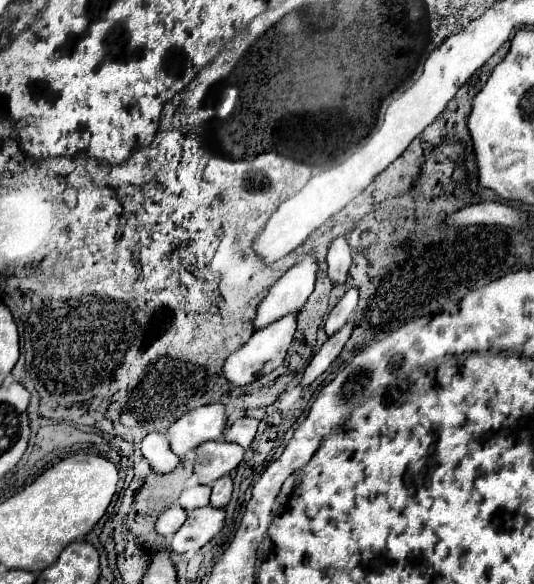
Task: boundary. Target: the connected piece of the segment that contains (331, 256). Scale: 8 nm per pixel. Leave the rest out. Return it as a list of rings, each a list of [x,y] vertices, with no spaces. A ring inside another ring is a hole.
[[[336,237],[330,243],[326,263],[328,263],[328,277],[332,279],[332,283],[346,281],[352,259],[350,259],[350,247],[348,247],[344,237]]]

